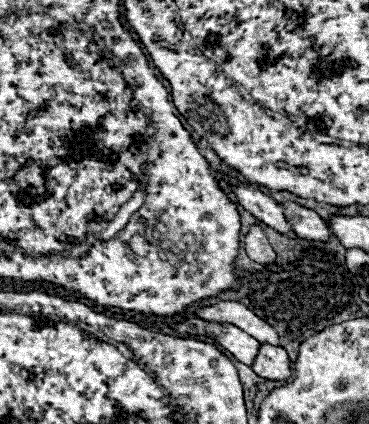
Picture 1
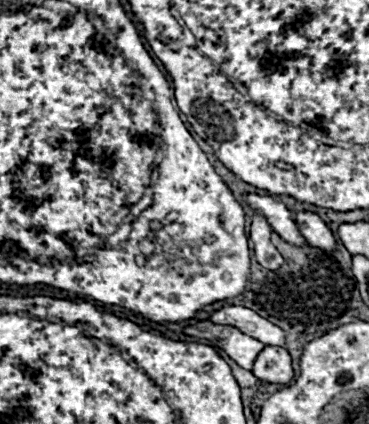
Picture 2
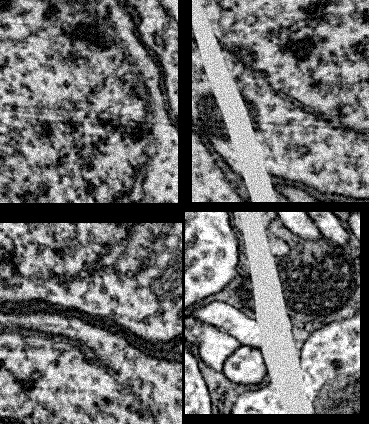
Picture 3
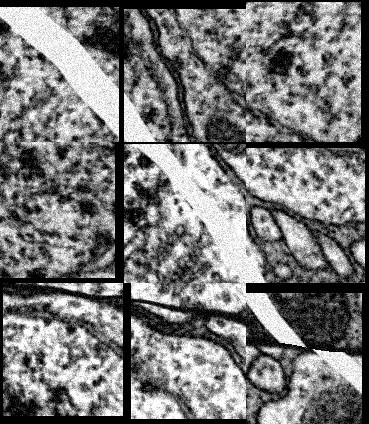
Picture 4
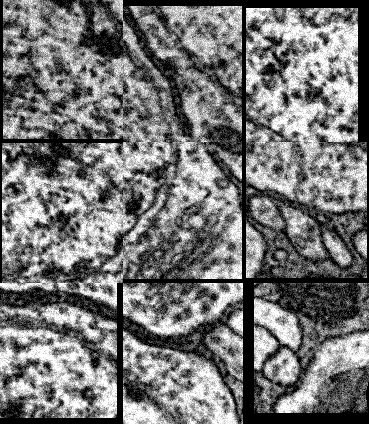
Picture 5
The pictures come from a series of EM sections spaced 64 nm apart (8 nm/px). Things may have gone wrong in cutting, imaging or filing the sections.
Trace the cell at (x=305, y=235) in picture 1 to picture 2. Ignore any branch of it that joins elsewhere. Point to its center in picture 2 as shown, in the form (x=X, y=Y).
(x=316, y=231)

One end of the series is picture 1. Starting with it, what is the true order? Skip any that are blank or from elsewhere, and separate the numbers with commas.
1, 2, 3, 4, 5

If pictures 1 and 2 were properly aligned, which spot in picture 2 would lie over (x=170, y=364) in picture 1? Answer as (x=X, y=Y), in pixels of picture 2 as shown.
(x=171, y=365)

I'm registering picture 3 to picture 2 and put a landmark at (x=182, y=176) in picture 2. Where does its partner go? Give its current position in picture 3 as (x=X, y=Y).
(x=166, y=169)

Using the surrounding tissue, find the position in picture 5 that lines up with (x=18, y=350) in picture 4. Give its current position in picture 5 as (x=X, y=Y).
(x=11, y=354)

